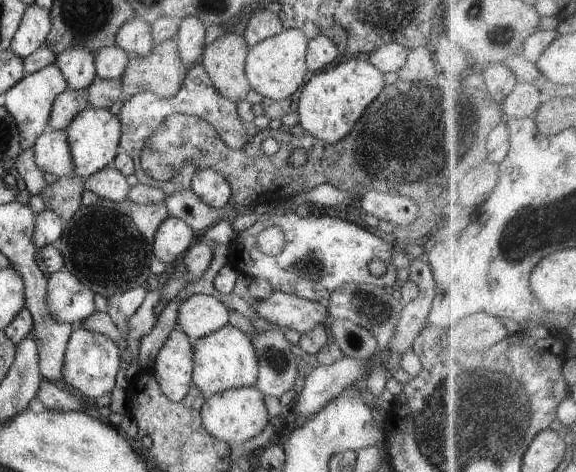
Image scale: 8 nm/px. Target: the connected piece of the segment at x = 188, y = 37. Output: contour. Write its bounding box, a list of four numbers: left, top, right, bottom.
[176,16,206,65]

